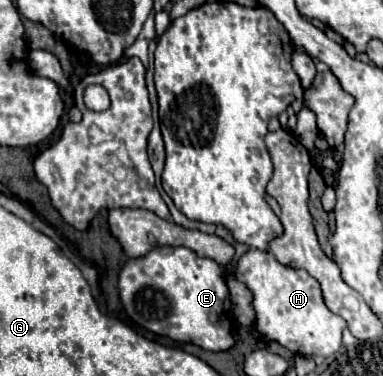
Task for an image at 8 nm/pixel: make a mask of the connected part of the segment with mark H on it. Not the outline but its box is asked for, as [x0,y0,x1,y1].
[236,248,346,356]

